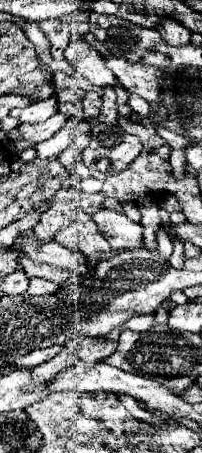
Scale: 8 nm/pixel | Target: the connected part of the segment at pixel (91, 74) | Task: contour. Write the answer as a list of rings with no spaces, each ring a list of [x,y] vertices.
[[[73,37],[65,49],[65,57],[91,85],[105,87],[117,83],[117,77],[105,65],[105,57],[85,37]]]

